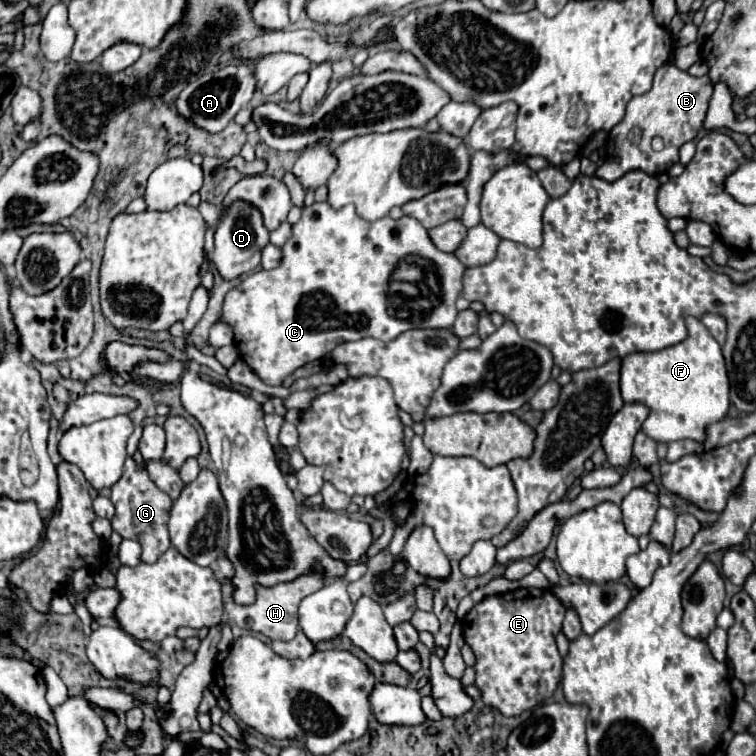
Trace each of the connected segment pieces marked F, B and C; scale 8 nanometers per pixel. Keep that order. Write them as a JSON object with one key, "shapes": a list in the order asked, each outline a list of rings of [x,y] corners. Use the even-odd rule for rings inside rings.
{"shapes":[[[[687,317],[687,339],[661,351],[631,353],[621,359],[621,397],[625,403],[645,403],[649,407],[649,419],[643,423],[643,433],[659,443],[671,443],[679,439],[703,441],[705,427],[717,423],[729,409],[729,379],[719,343],[711,337],[707,327],[697,317]]],[[[665,63],[663,67],[659,67],[653,77],[653,87],[645,95],[633,97],[627,103],[625,119],[611,129],[611,155],[597,169],[595,175],[607,183],[613,183],[629,171],[643,171],[647,175],[659,175],[669,171],[667,167],[679,161],[679,147],[691,141],[703,127],[711,93],[713,85],[707,75],[691,77],[689,73],[677,69],[673,63]],[[657,135],[665,141],[665,151],[661,153],[651,149],[651,139]]],[[[327,201],[323,203],[313,203],[309,207],[303,207],[303,215],[301,219],[293,225],[293,233],[287,239],[287,243],[281,247],[283,251],[283,259],[281,265],[275,269],[259,269],[255,273],[251,273],[247,279],[243,279],[235,289],[231,289],[225,299],[223,299],[223,315],[221,321],[229,323],[233,327],[233,335],[235,335],[235,347],[241,355],[241,359],[261,377],[263,383],[267,385],[281,385],[283,379],[287,375],[291,375],[295,369],[303,367],[309,361],[317,361],[323,359],[327,353],[331,353],[331,349],[335,349],[339,343],[345,341],[357,341],[363,337],[375,337],[381,341],[393,341],[397,335],[401,335],[403,331],[421,327],[421,329],[449,329],[457,317],[457,309],[455,309],[455,301],[463,289],[461,279],[465,273],[465,265],[453,255],[453,253],[443,253],[439,251],[429,235],[427,229],[423,229],[423,225],[419,225],[419,221],[415,221],[413,217],[401,217],[401,219],[391,219],[391,217],[383,217],[379,221],[363,221],[357,213],[353,205],[345,205],[341,209],[333,209]]]]}

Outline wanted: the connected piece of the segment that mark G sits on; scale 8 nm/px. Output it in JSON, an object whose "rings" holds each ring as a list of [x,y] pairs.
{"rings":[[[129,457],[125,461],[125,471],[121,479],[111,487],[111,501],[115,505],[115,515],[111,519],[113,529],[123,537],[123,539],[135,539],[141,543],[141,561],[143,563],[155,563],[169,547],[169,531],[167,531],[167,521],[169,521],[169,511],[171,511],[171,497],[163,493],[149,477],[145,469],[139,469],[137,463]]]}

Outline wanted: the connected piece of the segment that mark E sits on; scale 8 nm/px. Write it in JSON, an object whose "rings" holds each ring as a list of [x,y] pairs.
{"rings":[[[517,589],[501,595],[485,597],[479,605],[475,605],[463,619],[463,637],[465,643],[473,649],[475,655],[475,687],[481,691],[481,699],[487,707],[499,711],[505,717],[521,715],[527,709],[543,703],[553,695],[561,681],[561,665],[563,659],[555,645],[555,635],[561,631],[561,623],[565,617],[565,605],[553,595],[549,589]]]}

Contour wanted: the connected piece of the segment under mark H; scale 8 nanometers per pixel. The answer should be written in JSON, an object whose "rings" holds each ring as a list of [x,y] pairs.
{"rings":[[[223,553],[219,559],[219,565],[215,569],[215,577],[221,583],[221,591],[223,591],[223,611],[227,615],[229,621],[233,621],[239,629],[243,631],[255,631],[255,633],[263,633],[265,637],[269,637],[271,641],[281,639],[281,641],[291,641],[295,637],[295,633],[299,631],[299,623],[297,623],[297,607],[301,603],[303,597],[315,593],[317,589],[321,589],[325,585],[325,571],[319,563],[315,563],[311,573],[299,575],[293,581],[285,581],[285,583],[277,583],[275,587],[263,587],[263,585],[255,585],[255,601],[251,605],[239,605],[233,601],[233,579],[235,569],[233,563],[227,559],[227,555]]]}

